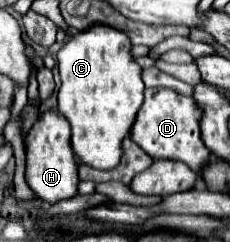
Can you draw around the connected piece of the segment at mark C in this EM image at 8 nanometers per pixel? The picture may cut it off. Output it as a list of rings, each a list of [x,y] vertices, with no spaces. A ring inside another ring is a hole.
[[[95,23],[85,31],[79,31],[69,37],[69,41],[57,53],[57,67],[61,77],[61,87],[57,93],[59,113],[71,125],[71,145],[81,163],[95,169],[113,169],[121,159],[121,141],[129,135],[129,129],[135,121],[135,115],[143,103],[145,83],[141,79],[141,67],[131,53],[129,37],[109,25]]]

